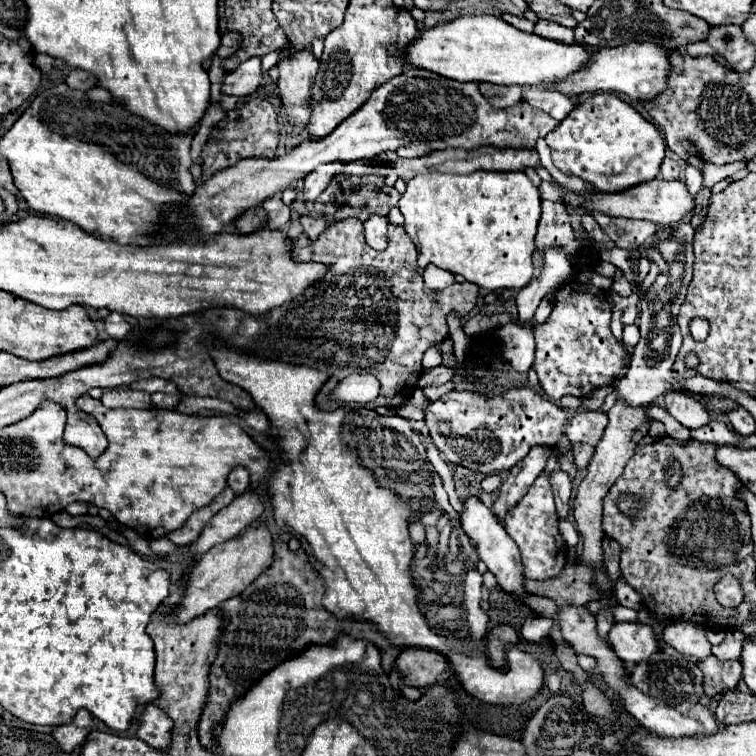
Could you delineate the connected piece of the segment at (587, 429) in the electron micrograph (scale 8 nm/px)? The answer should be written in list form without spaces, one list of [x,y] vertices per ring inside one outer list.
[[[602,407],[596,411],[580,411],[568,421],[564,433],[572,443],[578,441],[578,443],[596,447],[598,441],[602,439],[606,423],[608,423],[608,417]]]

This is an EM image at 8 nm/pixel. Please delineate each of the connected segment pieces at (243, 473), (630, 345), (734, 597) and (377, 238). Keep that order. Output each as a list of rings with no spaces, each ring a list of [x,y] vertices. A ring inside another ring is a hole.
[[[236,465],[236,467],[232,469],[232,473],[230,473],[228,483],[230,483],[230,487],[232,487],[238,495],[242,495],[244,489],[248,487],[248,471],[246,471],[246,467]]]
[[[628,325],[628,327],[624,327],[624,345],[626,345],[626,349],[628,351],[632,351],[634,349],[634,345],[636,345],[636,341],[640,339],[640,331],[638,331],[638,327],[636,325]]]
[[[730,574],[724,575],[714,585],[714,591],[716,591],[716,599],[722,605],[738,605],[743,601],[744,593],[741,584],[737,578]]]
[[[370,215],[370,217],[364,221],[366,243],[368,243],[372,249],[380,251],[380,249],[386,249],[386,247],[388,247],[386,227],[388,227],[388,219],[386,219],[386,217],[380,217],[380,215]]]

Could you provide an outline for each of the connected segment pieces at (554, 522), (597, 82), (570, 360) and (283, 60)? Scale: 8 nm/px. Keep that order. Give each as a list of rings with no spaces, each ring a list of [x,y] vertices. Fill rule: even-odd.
[[[552,455],[546,471],[536,479],[536,483],[528,489],[528,493],[524,495],[524,499],[508,511],[504,529],[506,533],[516,541],[520,553],[522,553],[522,563],[524,563],[524,573],[528,579],[536,579],[536,581],[546,581],[556,577],[564,565],[566,565],[566,543],[558,531],[558,515],[554,509],[554,497],[552,497],[552,489],[548,485],[548,473],[556,471],[560,467],[558,459]]]
[[[626,43],[620,47],[606,47],[598,49],[590,55],[592,59],[578,69],[576,73],[568,75],[562,81],[550,85],[550,89],[566,95],[566,97],[580,97],[584,93],[608,91],[608,93],[624,93],[630,99],[652,99],[656,93],[664,91],[668,79],[668,51],[660,49],[654,43]]]
[[[588,283],[562,285],[554,297],[552,315],[544,325],[534,329],[534,369],[542,391],[550,399],[560,399],[564,395],[584,397],[610,383],[612,375],[628,363],[626,349],[622,349],[610,331],[610,303],[606,297],[598,297],[596,291],[592,293],[590,289],[592,285]]]
[[[286,47],[278,55],[278,87],[282,95],[282,105],[288,113],[290,125],[304,129],[310,119],[310,79],[316,77],[320,61],[312,55],[310,49],[292,49]]]

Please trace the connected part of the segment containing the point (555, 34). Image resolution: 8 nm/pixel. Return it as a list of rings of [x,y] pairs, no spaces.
[[[538,21],[534,33],[540,37],[546,37],[550,41],[558,41],[558,43],[566,43],[566,45],[574,43],[574,31],[568,27],[560,27],[552,21]]]

